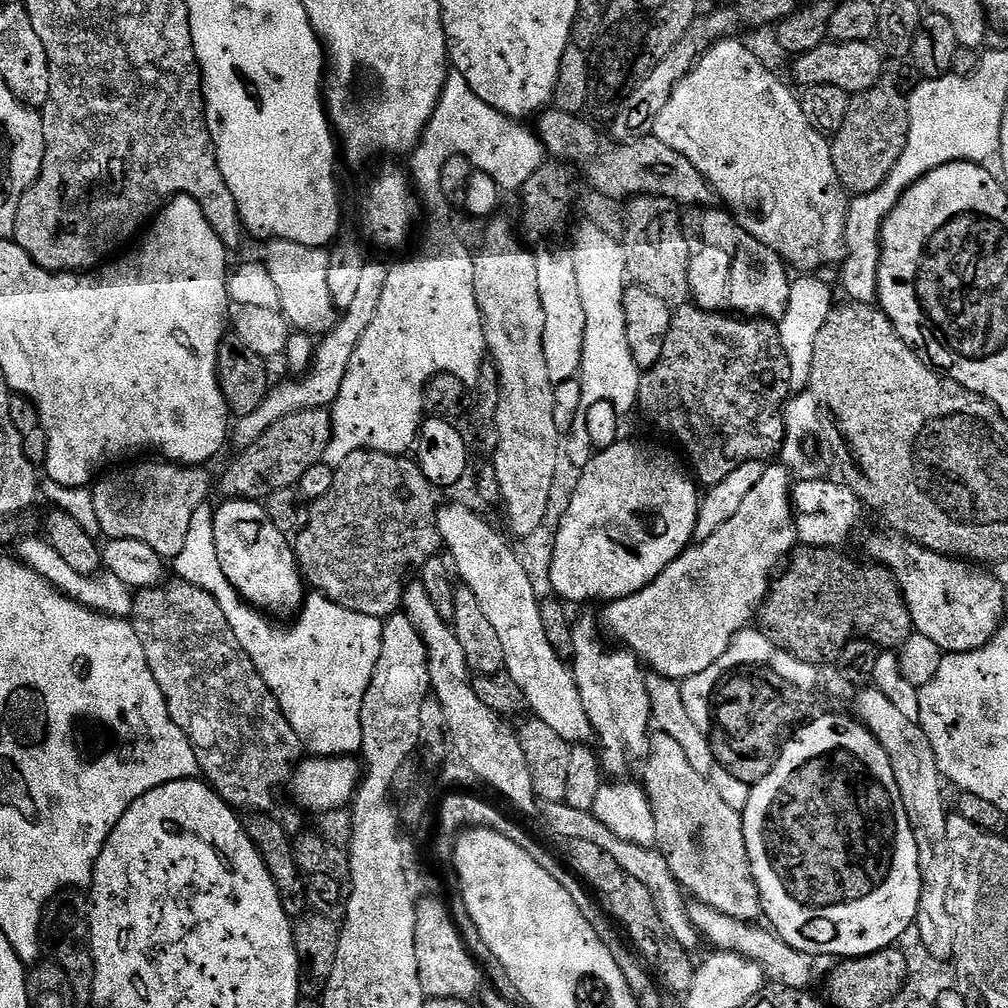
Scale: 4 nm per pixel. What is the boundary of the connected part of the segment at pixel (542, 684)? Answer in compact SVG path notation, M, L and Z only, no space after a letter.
M464 504L441 507L436 521L455 575L458 580L460 575L459 583L482 602L482 611L502 641L507 674L518 682L531 715L557 731L558 736L568 743L589 743L594 733L586 710L582 710L576 679L572 677L571 667L554 654L554 646L546 642L538 593L522 570L513 545L508 545L478 513L471 512Z

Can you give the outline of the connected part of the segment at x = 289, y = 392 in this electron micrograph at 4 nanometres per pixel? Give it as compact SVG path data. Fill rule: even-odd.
M367 261L363 268L360 280L357 283L356 293L353 295L353 301L346 307L339 321L333 325L333 329L329 331L318 343L313 351L312 363L302 377L299 377L295 383L288 382L279 389L273 387L268 396L263 400L262 405L256 411L252 411L249 415L239 417L232 428L232 440L239 445L239 449L248 448L258 440L275 422L281 421L282 418L288 417L290 414L300 413L304 409L328 408L335 403L338 394L341 392L342 380L346 374L346 368L350 364L350 357L354 354L354 348L362 338L362 334L366 332L366 328L370 326L370 321L377 313L378 301L382 296L382 286L385 285L388 277L387 265L378 262Z

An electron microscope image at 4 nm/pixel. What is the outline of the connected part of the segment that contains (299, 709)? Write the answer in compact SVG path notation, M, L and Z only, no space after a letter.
M207 507L194 510L190 530L186 530L186 546L176 556L174 567L179 579L206 590L222 606L234 638L238 638L248 660L254 662L258 674L278 698L278 706L294 726L301 745L307 751L309 748L313 757L355 757L362 746L362 702L382 650L381 617L358 614L312 594L299 609L296 624L289 628L271 624L269 617L243 600L222 574Z

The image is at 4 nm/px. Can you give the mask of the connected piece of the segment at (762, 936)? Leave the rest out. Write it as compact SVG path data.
M696 902L689 907L688 913L692 919L692 925L700 931L701 937L708 940L713 945L713 949L721 952L737 952L739 956L744 956L759 964L764 969L764 973L769 981L775 982L782 988L794 988L797 990L807 989L807 984L812 980L813 957L807 956L805 952L794 950L791 946L781 940L775 932L767 927L756 928L755 923L747 920L735 920L726 914L718 914L710 906Z

